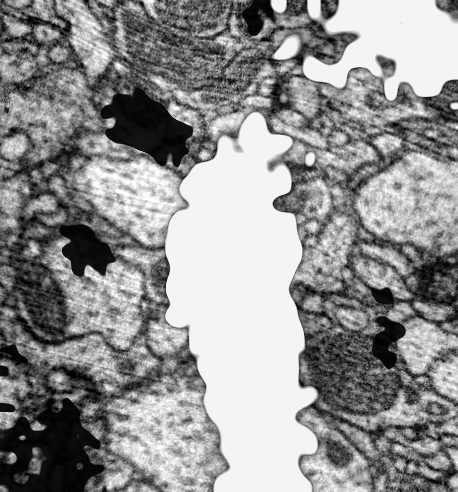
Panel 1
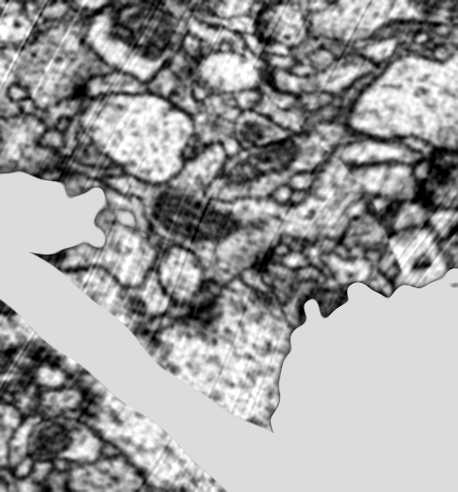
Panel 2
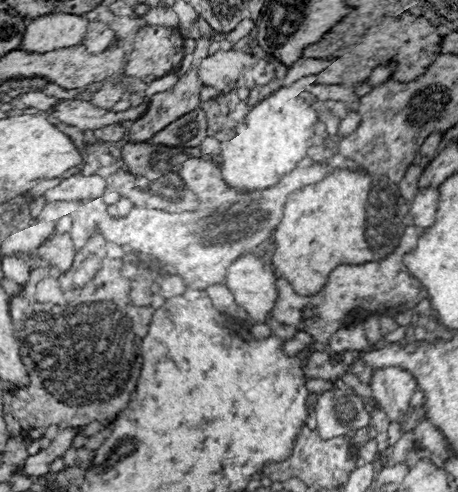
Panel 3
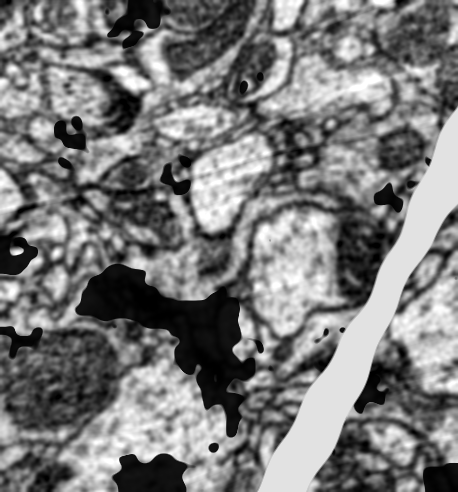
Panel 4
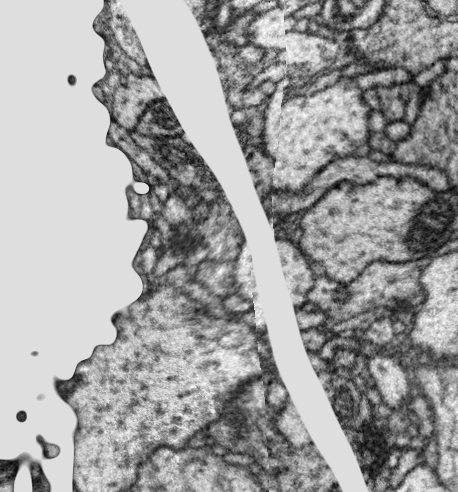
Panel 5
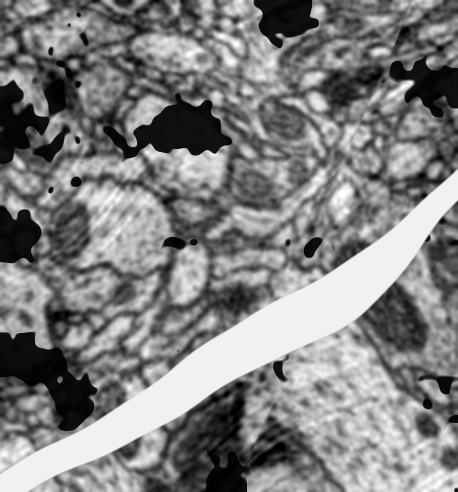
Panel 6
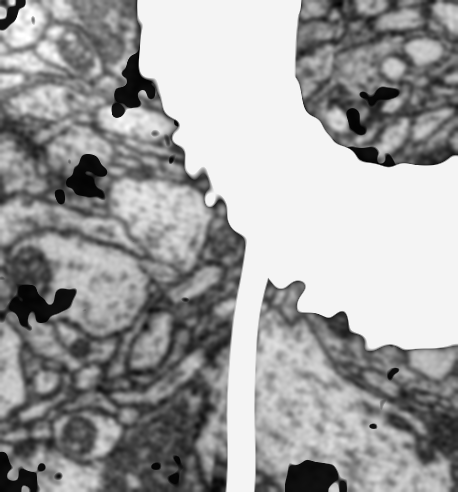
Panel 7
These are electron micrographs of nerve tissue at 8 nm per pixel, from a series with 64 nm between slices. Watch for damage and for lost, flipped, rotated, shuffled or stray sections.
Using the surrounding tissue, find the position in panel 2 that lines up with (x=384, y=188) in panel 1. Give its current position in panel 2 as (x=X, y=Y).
(x=374, y=93)

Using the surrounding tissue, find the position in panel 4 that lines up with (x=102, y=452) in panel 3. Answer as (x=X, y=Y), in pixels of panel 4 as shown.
(x=38, y=475)

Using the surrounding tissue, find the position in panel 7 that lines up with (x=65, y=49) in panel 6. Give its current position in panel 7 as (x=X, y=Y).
(x=37, y=115)

